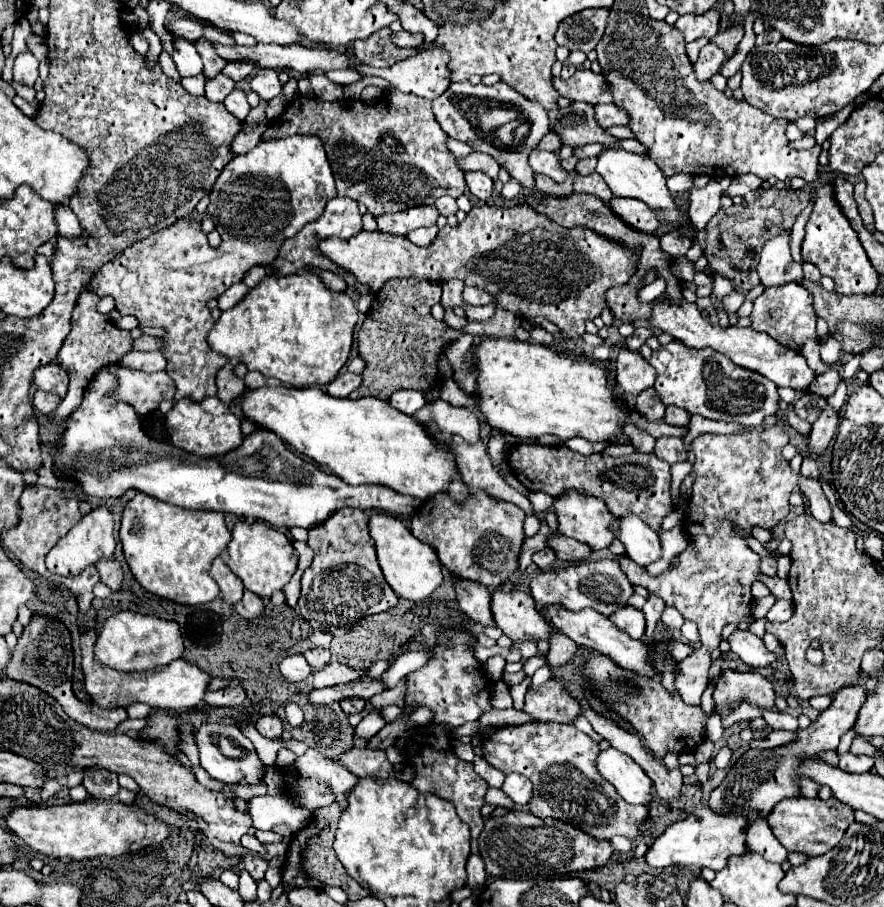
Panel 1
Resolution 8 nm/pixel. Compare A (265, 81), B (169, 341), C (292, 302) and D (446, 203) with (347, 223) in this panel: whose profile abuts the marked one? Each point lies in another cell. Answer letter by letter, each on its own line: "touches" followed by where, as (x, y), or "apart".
A: apart
B: touches (303, 227)
C: touches (287, 274)
D: apart

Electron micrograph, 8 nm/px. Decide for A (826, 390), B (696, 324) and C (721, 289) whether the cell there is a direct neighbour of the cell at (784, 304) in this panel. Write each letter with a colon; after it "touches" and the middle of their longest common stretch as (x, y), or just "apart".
A: touches (823, 372)
B: touches (786, 346)
C: apart

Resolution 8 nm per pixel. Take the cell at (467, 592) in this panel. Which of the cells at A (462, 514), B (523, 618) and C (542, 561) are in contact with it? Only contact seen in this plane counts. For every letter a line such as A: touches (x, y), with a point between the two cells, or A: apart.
A: touches (475, 582)
B: touches (491, 610)
C: apart

